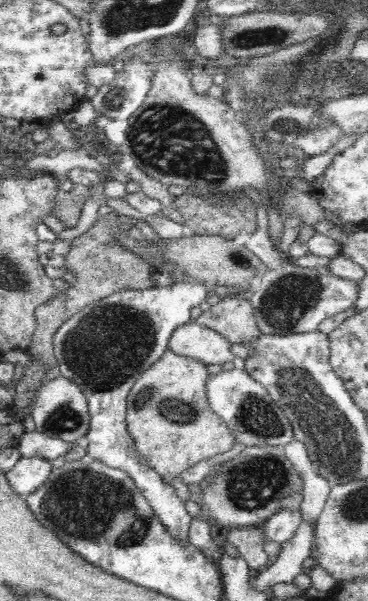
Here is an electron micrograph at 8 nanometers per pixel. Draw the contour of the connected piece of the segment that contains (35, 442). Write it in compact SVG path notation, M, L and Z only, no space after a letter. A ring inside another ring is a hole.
M25 431L18 444L21 457L43 457L52 461L57 456L65 456L71 448L71 443L60 438L53 438L39 432Z

